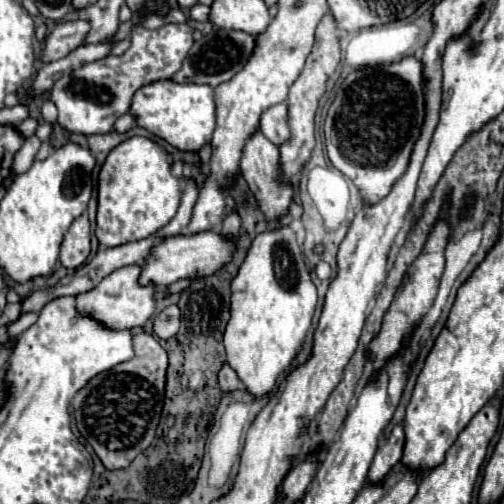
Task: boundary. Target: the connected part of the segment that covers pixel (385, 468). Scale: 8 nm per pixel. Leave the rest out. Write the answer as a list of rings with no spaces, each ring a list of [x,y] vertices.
[[[400,423],[392,429],[388,441],[376,451],[372,467],[368,471],[368,483],[378,483],[390,471],[390,467],[394,467],[402,459],[404,441],[406,441],[406,435],[404,435],[404,427]]]

